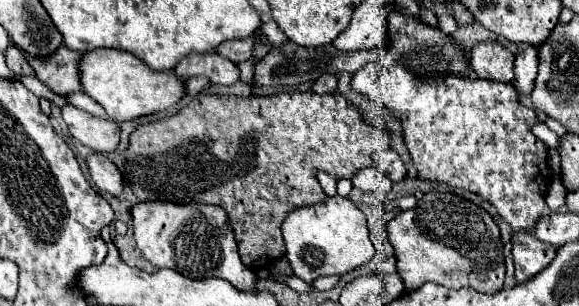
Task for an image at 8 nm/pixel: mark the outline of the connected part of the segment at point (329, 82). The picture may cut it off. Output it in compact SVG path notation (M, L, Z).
M323 75L313 85L315 93L335 93L337 91L337 77L335 75Z

